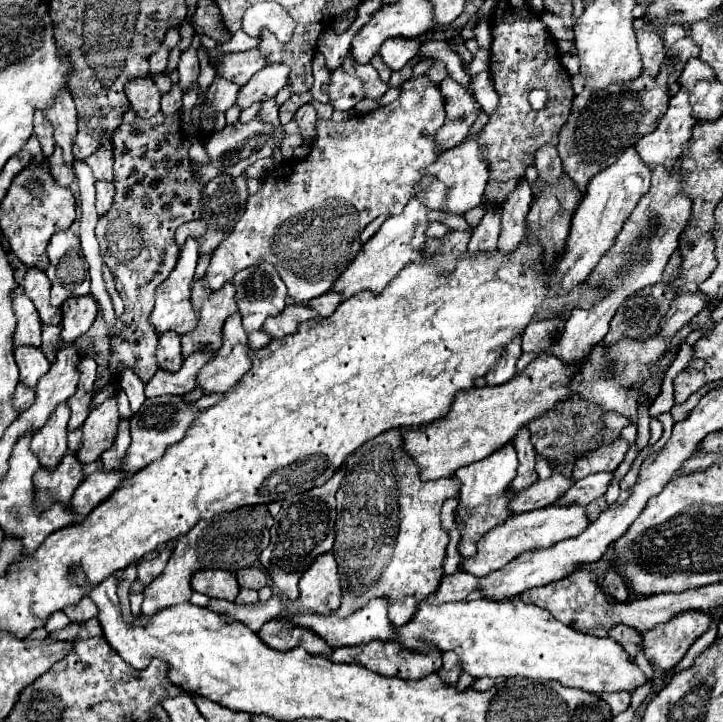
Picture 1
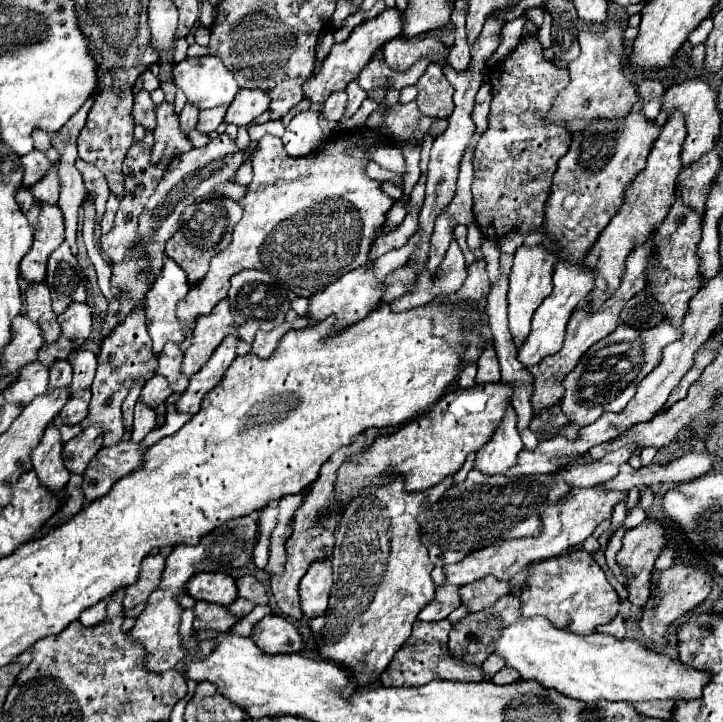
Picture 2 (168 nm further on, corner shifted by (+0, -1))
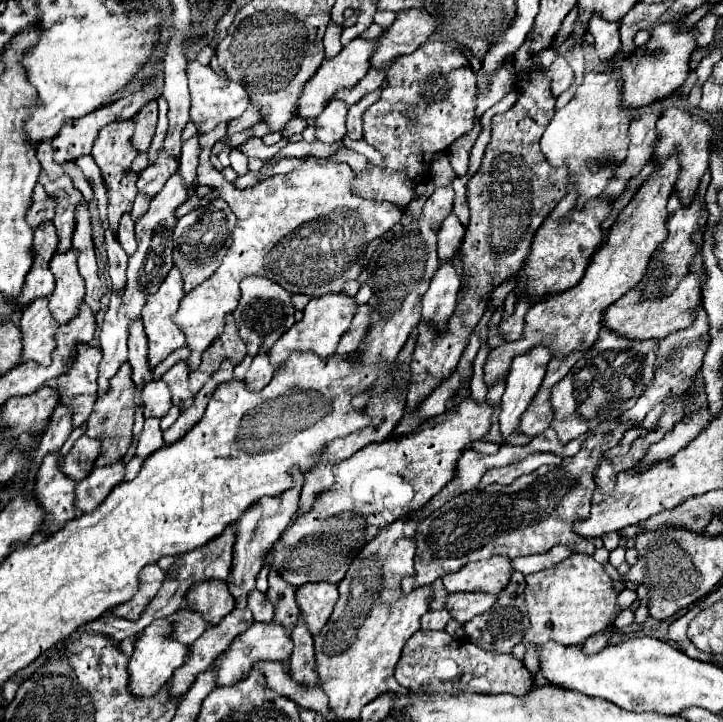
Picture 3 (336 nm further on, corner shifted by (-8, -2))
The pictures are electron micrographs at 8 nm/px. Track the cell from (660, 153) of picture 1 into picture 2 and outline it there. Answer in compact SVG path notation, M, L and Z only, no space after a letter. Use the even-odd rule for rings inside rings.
M675 110L671 114L671 118L667 120L667 124L663 126L659 138L655 140L651 154L647 158L645 170L639 172L639 176L631 184L631 190L627 190L627 198L625 198L623 206L611 218L609 226L601 232L595 246L585 256L585 264L591 266L591 270L595 270L595 286L587 300L591 304L591 308L599 308L621 286L621 280L625 274L623 264L625 264L627 256L631 254L631 250L635 246L641 246L643 242L647 242L651 238L653 230L657 230L657 226L669 214L669 210L675 202L675 180L683 168L679 154L681 154L681 146L685 140L685 132L687 130L685 130L683 116L679 110Z

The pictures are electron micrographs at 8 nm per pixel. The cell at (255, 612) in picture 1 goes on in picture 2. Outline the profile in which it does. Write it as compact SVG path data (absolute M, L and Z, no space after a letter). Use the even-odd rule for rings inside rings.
M197 602L193 612L195 612L193 630L201 640L213 638L215 634L221 634L221 632L229 632L231 626L237 622L237 618L233 614L227 614L225 606L219 606L219 604Z

